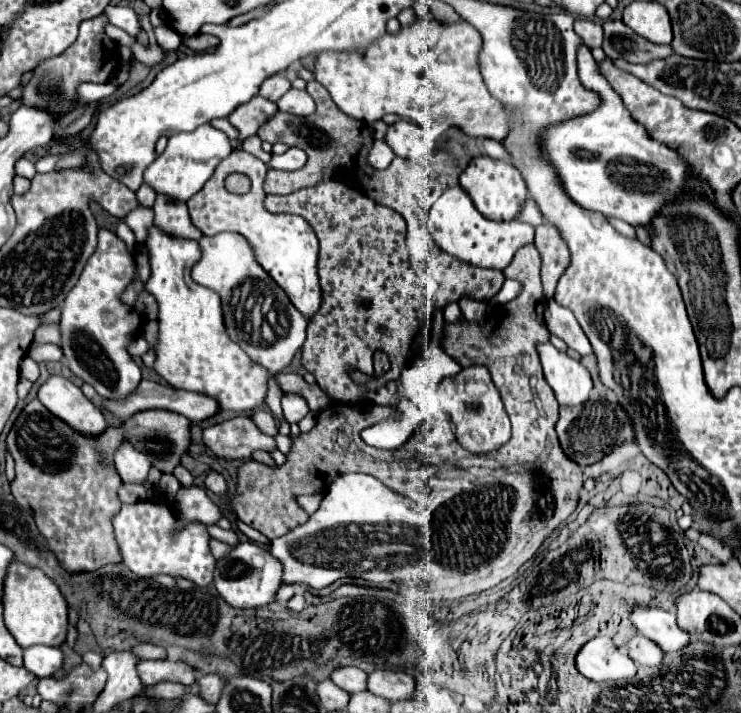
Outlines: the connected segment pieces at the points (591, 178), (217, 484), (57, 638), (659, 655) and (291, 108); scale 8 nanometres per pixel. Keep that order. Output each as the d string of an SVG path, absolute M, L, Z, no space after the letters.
M587 46L579 48L577 62L579 78L583 78L583 84L591 86L591 90L599 90L603 106L591 114L575 118L573 122L561 122L543 138L543 150L559 170L571 198L587 210L601 212L609 218L621 218L631 226L649 224L679 196L705 198L707 202L713 202L715 194L711 184L695 176L689 170L689 164L675 150L659 140L653 140L649 132L629 114L621 96L599 72L599 64Z
M211 472L205 480L205 488L217 496L227 496L227 482L219 472Z
M13 562L5 582L3 608L5 608L5 626L21 648L29 648L35 644L43 646L65 644L69 626L69 604L63 598L61 590L55 586L55 582L51 582L51 578L47 578L41 570L23 568L21 562Z
M635 636L627 644L627 652L629 652L629 658L633 662L641 664L641 666L651 666L651 668L661 668L663 666L663 652L649 638Z
M291 88L287 94L283 94L283 98L279 98L277 106L281 112L289 112L295 116L309 116L315 112L315 102L307 94L307 90L295 90L295 88Z

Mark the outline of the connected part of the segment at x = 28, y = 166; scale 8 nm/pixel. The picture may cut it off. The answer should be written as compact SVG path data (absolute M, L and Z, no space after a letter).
M19 158L17 162L15 162L15 172L19 174L19 176L25 176L25 178L33 178L35 176L35 166L33 166L33 162L31 160L27 160L27 158Z

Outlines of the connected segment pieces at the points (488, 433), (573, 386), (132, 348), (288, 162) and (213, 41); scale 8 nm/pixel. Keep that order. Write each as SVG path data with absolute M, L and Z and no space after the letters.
M469 366L459 374L445 378L439 386L441 390L451 390L451 422L455 426L457 442L475 454L487 454L499 450L511 438L511 422L505 412L499 390L495 388L487 366Z
M551 342L539 344L537 352L541 358L545 380L553 388L561 406L573 408L589 400L593 380L589 370L581 362L569 358L565 352L559 352Z
M138 336L134 339L135 340L131 341L131 344L129 344L127 348L128 352L131 354L132 357L141 357L150 349L150 345L141 336Z
M289 148L287 154L283 156L275 156L269 162L269 168L281 168L281 170L297 170L303 168L307 162L307 154L301 148Z
M199 33L197 36L193 36L191 40L185 40L185 44L195 50L195 52L203 52L203 50L209 50L209 48L215 48L219 44L219 38L217 36L211 36L211 34Z

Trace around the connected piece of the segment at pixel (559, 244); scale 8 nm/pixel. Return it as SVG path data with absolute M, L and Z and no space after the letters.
M541 224L535 228L535 248L541 254L541 280L545 288L545 296L553 298L559 274L567 268L569 250L565 242L559 238L559 232L551 224Z

